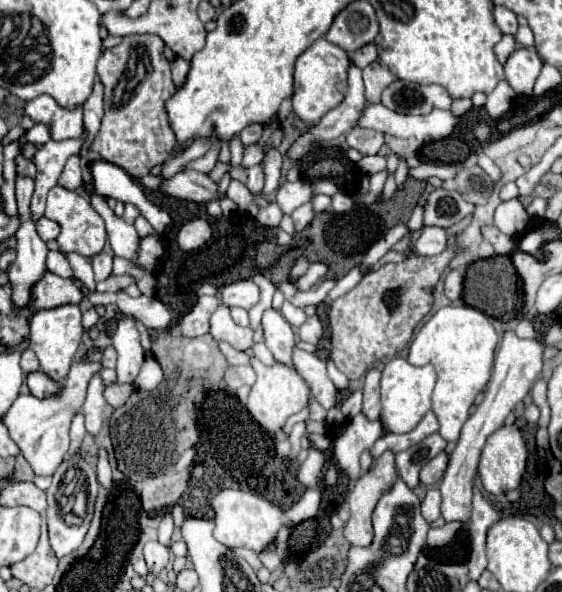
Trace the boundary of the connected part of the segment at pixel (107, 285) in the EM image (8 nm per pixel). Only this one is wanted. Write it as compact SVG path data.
M111 275L109 279L99 281L95 289L97 289L99 293L103 293L103 291L117 291L117 289L125 289L125 287L127 287L127 285L131 285L131 283L135 283L135 281L131 281L131 279L129 279L129 277L125 277L125 275L121 275L121 277Z

